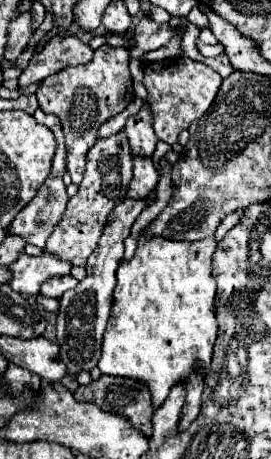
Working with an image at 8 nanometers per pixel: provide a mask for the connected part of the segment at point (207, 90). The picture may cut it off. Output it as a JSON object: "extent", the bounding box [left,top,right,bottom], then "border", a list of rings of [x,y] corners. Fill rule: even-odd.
{"extent":[143,58,223,144],"border":[[[169,58],[161,62],[149,62],[143,66],[143,72],[143,86],[149,92],[149,102],[155,118],[155,134],[159,140],[169,144],[177,142],[177,136],[209,110],[223,82],[223,78],[215,70],[191,58]]]}

